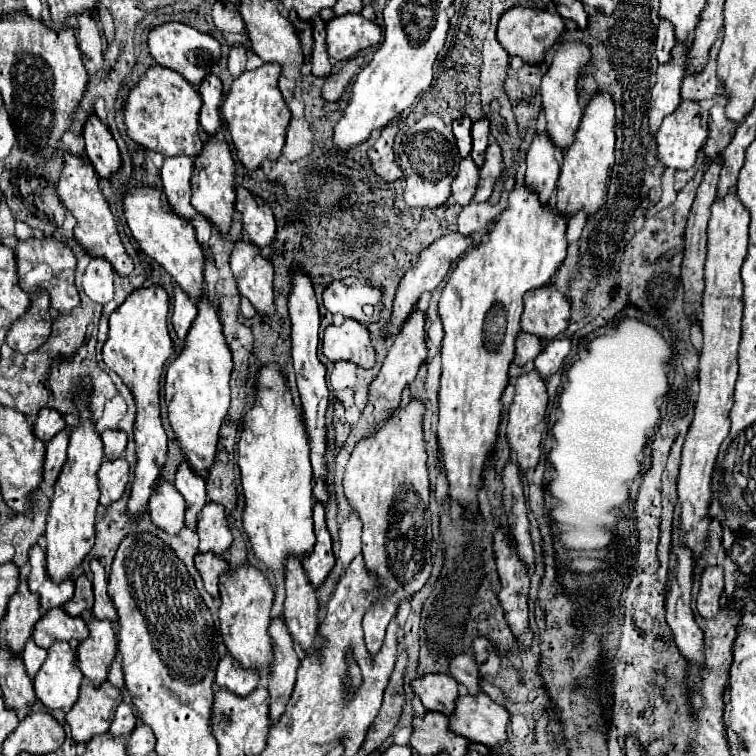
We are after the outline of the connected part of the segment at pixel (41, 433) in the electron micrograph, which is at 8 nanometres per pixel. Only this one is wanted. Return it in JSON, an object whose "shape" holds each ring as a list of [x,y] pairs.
{"shape":[[[42,408],[38,412],[38,420],[34,424],[34,434],[40,440],[48,442],[48,440],[52,440],[64,428],[66,428],[66,422],[64,422],[64,418],[62,418],[62,414],[58,410],[54,410],[54,408]]]}

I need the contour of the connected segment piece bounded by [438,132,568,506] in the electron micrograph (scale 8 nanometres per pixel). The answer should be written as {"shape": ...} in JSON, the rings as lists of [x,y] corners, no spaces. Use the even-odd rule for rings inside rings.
{"shape":[[[536,134],[528,152],[526,152],[526,184],[538,192],[534,194],[526,184],[514,184],[508,190],[508,204],[494,220],[494,228],[488,232],[488,242],[474,246],[450,274],[442,296],[440,296],[440,318],[444,324],[442,340],[442,384],[440,384],[440,422],[438,422],[438,440],[442,446],[442,460],[448,472],[450,498],[460,500],[462,506],[474,504],[478,498],[478,482],[482,478],[484,462],[494,450],[500,424],[500,396],[508,384],[508,366],[514,358],[514,340],[520,332],[520,314],[522,314],[522,296],[528,290],[540,288],[550,282],[552,274],[566,258],[566,214],[558,212],[546,204],[556,190],[560,174],[560,156],[562,152],[550,142],[548,134]]]}

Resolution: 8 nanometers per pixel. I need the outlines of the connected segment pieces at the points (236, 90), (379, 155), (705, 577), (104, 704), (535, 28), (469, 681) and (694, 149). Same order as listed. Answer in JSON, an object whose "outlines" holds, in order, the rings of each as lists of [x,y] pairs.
{"outlines":[[[[264,64],[252,72],[242,72],[222,100],[222,116],[236,146],[238,162],[246,170],[256,170],[264,160],[276,160],[282,152],[290,110],[278,90],[278,64]]],[[[398,122],[386,126],[380,132],[380,138],[376,138],[372,148],[368,150],[368,160],[372,164],[372,170],[384,182],[394,182],[394,180],[400,180],[404,176],[400,166],[394,162],[392,144],[394,144],[396,132],[398,132]]],[[[708,566],[700,574],[700,592],[696,598],[696,608],[702,618],[714,618],[720,610],[720,596],[724,590],[724,568]]],[[[108,680],[102,682],[102,686],[82,682],[78,702],[66,714],[66,722],[72,728],[74,742],[86,744],[92,736],[108,732],[110,722],[114,718],[114,710],[120,702],[120,690]]],[[[510,8],[500,16],[496,38],[502,44],[502,48],[508,50],[510,56],[520,56],[528,64],[538,64],[542,62],[546,50],[558,40],[562,32],[564,32],[564,22],[558,14],[550,14],[538,8]]],[[[466,650],[450,660],[450,674],[458,684],[464,684],[470,694],[478,694],[478,664],[474,662],[472,650]]],[[[682,100],[680,106],[674,110],[674,114],[668,114],[662,120],[662,124],[656,132],[658,160],[664,166],[670,166],[674,170],[688,170],[688,168],[694,166],[698,150],[702,148],[706,136],[708,136],[708,112],[698,102]]]]}

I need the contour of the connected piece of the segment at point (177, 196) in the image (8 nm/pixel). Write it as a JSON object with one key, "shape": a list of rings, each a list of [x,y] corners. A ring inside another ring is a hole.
{"shape":[[[172,156],[164,158],[162,164],[162,188],[170,206],[186,220],[192,220],[198,212],[190,204],[190,176],[192,176],[192,158]]]}

